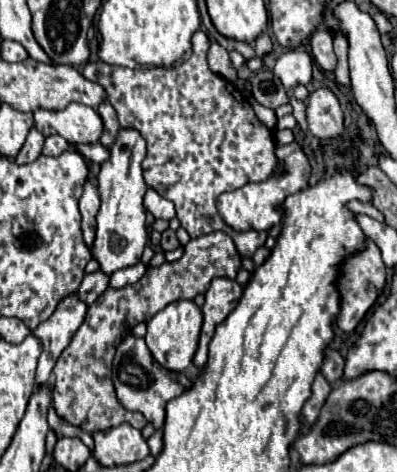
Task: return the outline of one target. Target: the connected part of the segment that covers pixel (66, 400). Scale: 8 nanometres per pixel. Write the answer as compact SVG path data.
M211 232L199 238L193 238L185 246L185 254L181 260L163 262L159 268L149 266L141 280L123 288L107 288L93 304L87 308L85 322L75 332L69 346L61 352L53 374L53 400L59 400L59 416L69 424L83 426L87 432L107 430L121 422L129 422L135 428L143 428L147 420L143 414L125 410L111 382L111 364L115 356L117 344L135 328L139 322L149 322L161 308L167 304L185 298L193 300L197 294L205 294L213 278L231 278L241 270L241 256L233 244L233 240L225 232Z

